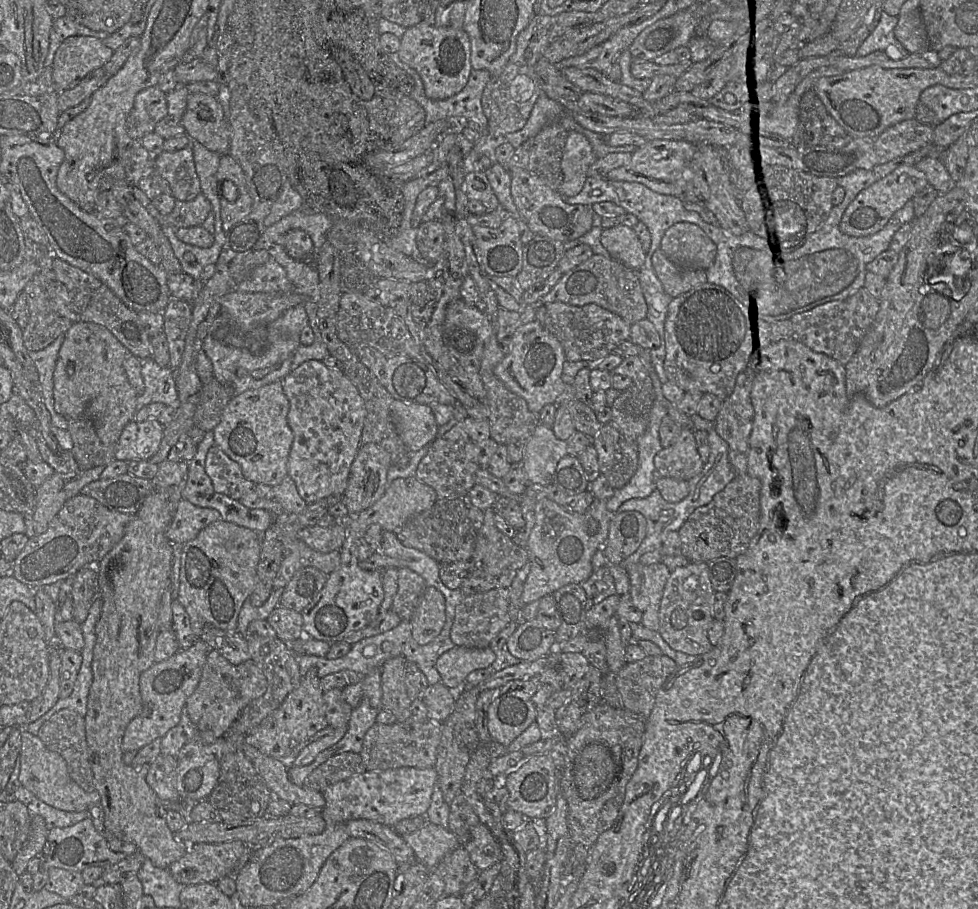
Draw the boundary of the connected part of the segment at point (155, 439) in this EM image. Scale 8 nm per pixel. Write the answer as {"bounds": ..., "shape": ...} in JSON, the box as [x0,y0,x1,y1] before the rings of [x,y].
{"bounds":[115,419,164,461],"shape":[[[134,419],[124,427],[119,437],[115,460],[148,461],[159,450],[163,433],[164,427],[157,419],[143,422]]]}

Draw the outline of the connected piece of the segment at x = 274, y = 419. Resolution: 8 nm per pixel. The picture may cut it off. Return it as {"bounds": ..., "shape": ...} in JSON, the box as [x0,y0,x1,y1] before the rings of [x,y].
{"bounds":[213,381,294,486],"shape":[[[281,381],[234,396],[213,430],[215,446],[237,462],[243,476],[255,484],[276,486],[288,475],[294,435],[288,422],[290,402]]]}

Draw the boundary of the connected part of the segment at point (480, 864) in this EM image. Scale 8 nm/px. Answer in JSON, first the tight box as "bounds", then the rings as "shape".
{"bounds":[458,823,502,871],"shape":[[[482,823],[473,827],[467,834],[467,842],[458,847],[463,847],[466,850],[478,871],[485,870],[502,861],[502,850],[498,840],[494,837],[489,828]]]}

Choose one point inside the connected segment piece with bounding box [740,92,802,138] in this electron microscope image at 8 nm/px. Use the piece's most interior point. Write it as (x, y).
(783, 120)

